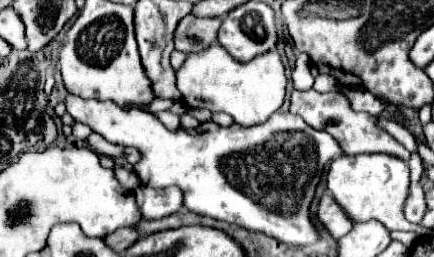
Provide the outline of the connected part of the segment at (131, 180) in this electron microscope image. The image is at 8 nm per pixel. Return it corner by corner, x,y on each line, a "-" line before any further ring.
116,163
116,165
114,165
114,173
116,173
116,177
118,177
120,185
122,185
122,187
126,187
126,189
130,189
130,191
134,191
134,189
140,185
140,177
138,177
132,169
120,167
120,163

